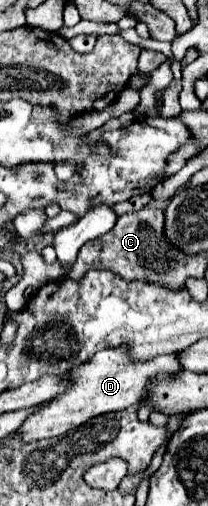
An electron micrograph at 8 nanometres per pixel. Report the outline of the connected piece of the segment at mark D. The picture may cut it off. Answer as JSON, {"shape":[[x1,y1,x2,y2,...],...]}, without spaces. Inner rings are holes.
{"shape":[[116,347,116,349,104,349,98,351,92,359,82,363,80,367,70,371,70,387,50,401,46,401,40,411,32,413,18,429,16,437,22,443,30,441,40,441,40,439,50,439,58,437,78,425,84,425,88,419,110,413,110,411,122,411,128,407,138,407,140,401,144,399,144,389,150,377,156,377,158,373,178,373,182,367,178,365,176,355,162,355,154,357,152,361,146,363,136,363,130,361,126,347]]}

